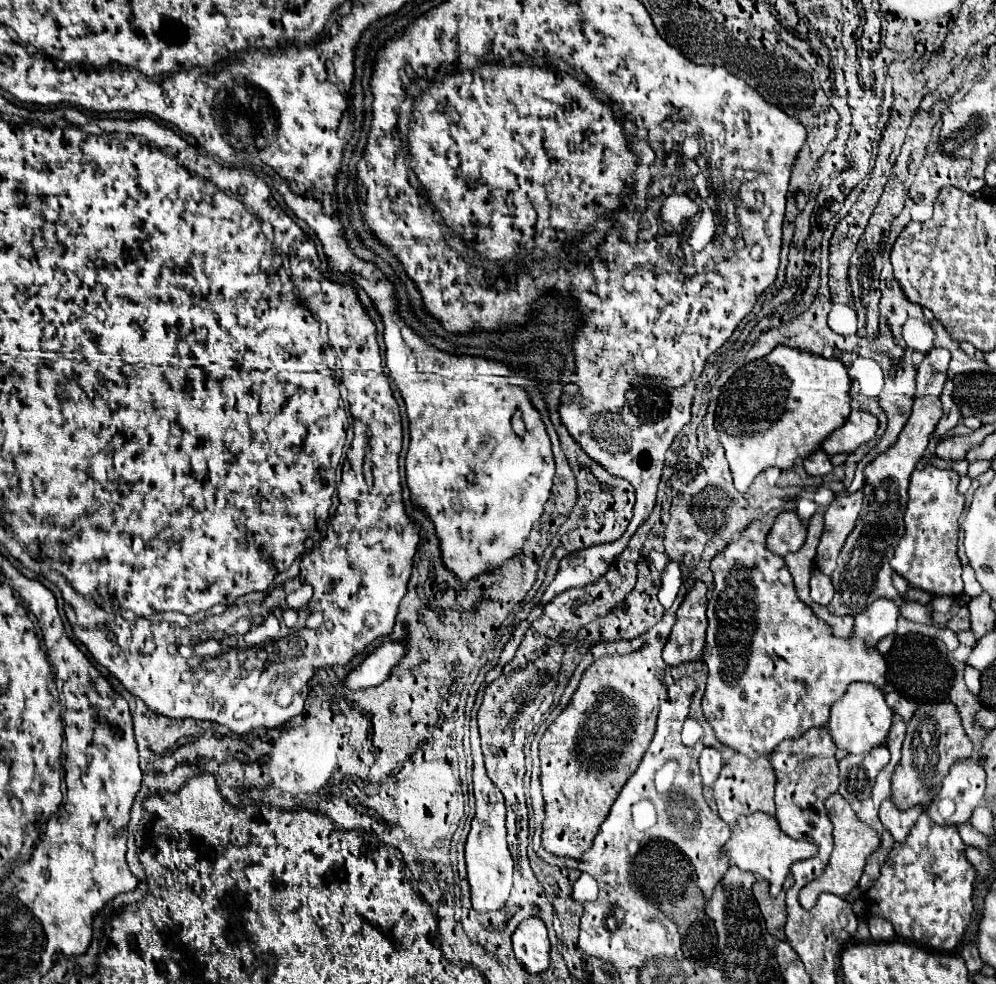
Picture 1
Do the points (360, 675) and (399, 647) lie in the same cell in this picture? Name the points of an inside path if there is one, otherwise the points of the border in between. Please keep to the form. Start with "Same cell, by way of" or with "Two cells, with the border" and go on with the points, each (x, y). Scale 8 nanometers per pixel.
Same cell, by way of (378, 661)

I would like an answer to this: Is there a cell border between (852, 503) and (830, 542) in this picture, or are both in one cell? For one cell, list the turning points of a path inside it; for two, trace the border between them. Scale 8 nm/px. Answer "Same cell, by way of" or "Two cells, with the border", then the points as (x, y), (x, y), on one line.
Same cell, by way of (844, 523)

